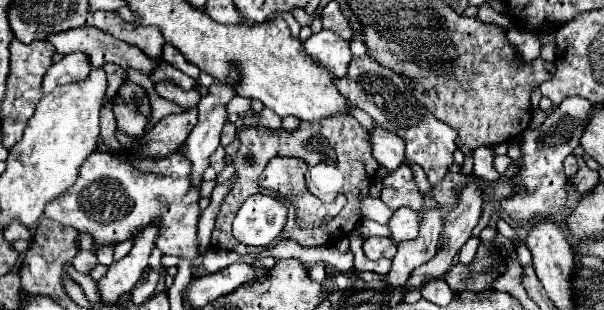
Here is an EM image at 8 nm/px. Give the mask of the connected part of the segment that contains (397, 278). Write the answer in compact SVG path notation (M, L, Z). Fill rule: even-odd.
M433 206L421 218L419 236L415 240L397 244L393 268L387 274L389 284L403 286L417 266L429 262L437 254L437 246L441 240L441 228L443 228L443 214L439 206Z

